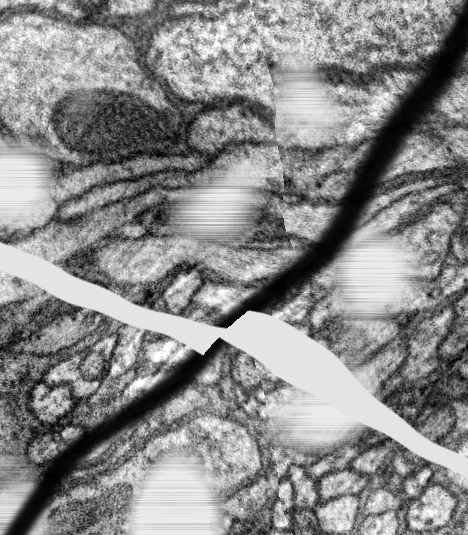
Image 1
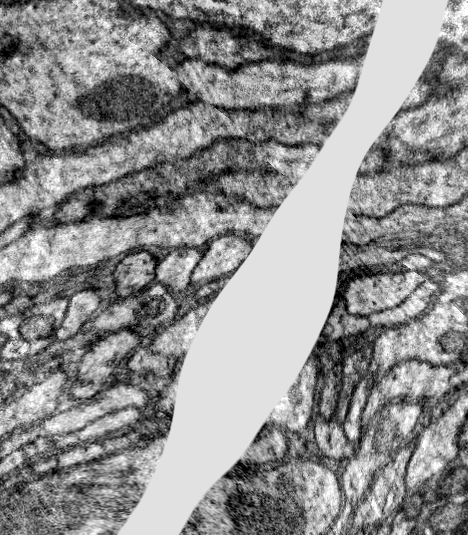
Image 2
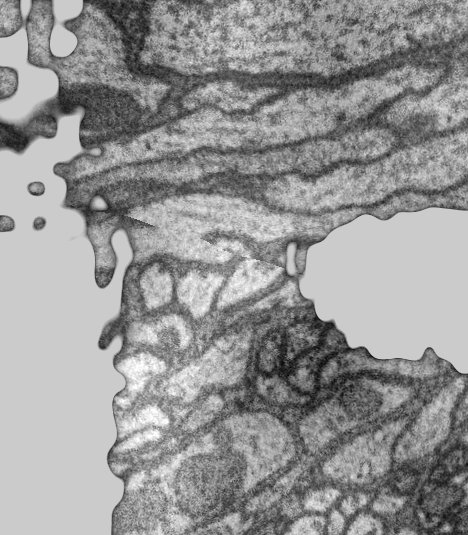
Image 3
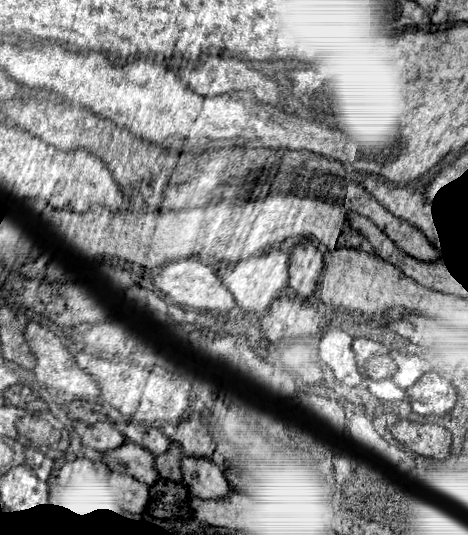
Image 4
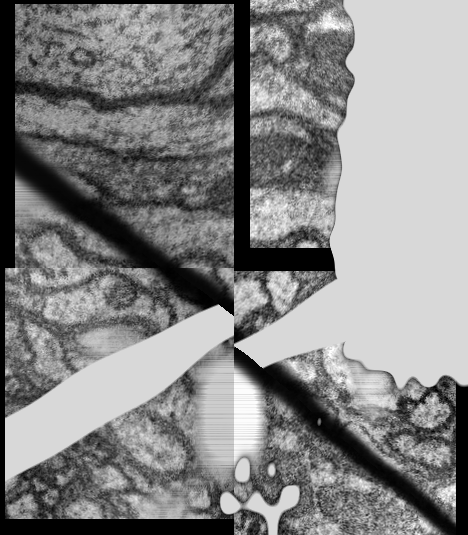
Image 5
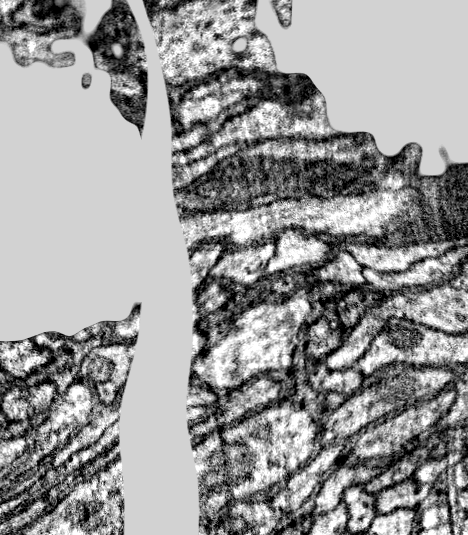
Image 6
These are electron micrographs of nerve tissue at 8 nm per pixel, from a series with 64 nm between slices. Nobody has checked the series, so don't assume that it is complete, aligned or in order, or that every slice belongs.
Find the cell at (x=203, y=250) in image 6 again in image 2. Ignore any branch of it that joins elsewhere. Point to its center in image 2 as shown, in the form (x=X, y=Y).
(x=136, y=272)

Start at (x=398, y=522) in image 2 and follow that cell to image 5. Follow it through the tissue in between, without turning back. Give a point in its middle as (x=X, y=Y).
(x=107, y=478)

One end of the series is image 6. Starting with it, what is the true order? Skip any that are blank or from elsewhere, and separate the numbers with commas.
6, 1, 5, 4, 3, 2

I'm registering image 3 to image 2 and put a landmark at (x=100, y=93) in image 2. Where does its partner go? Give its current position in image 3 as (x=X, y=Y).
(x=87, y=99)

